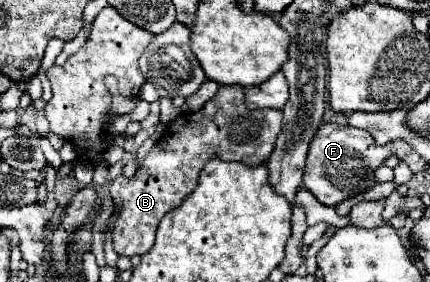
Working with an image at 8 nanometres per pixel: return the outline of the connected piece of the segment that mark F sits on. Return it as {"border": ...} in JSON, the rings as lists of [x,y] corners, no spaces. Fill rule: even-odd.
{"border":[[[323,123],[309,147],[303,185],[315,195],[319,203],[335,207],[345,199],[371,189],[375,185],[375,171],[385,165],[385,159],[389,159],[391,155],[395,155],[393,143],[377,145],[373,137],[363,129]]]}

